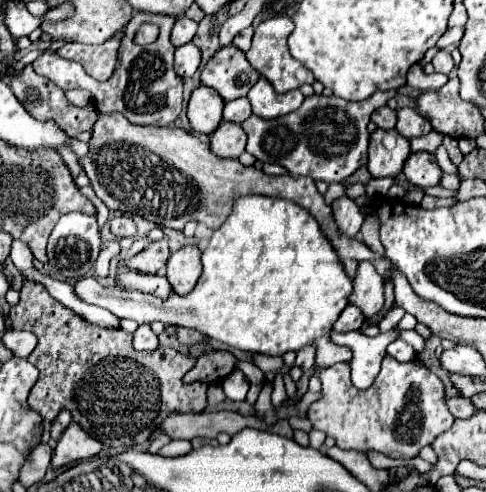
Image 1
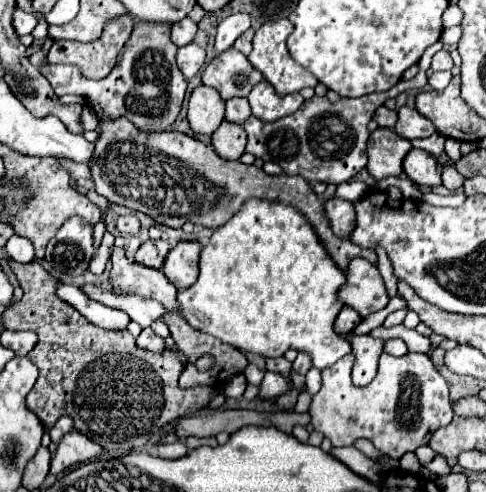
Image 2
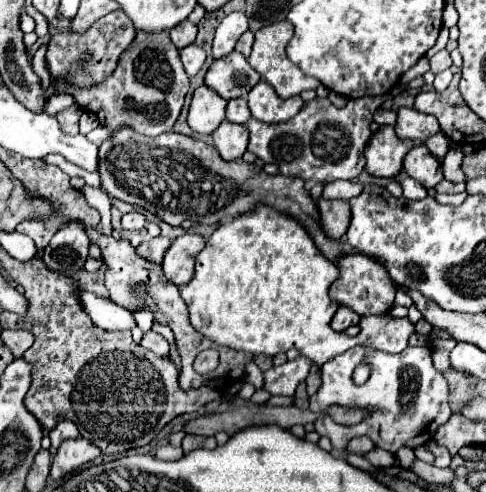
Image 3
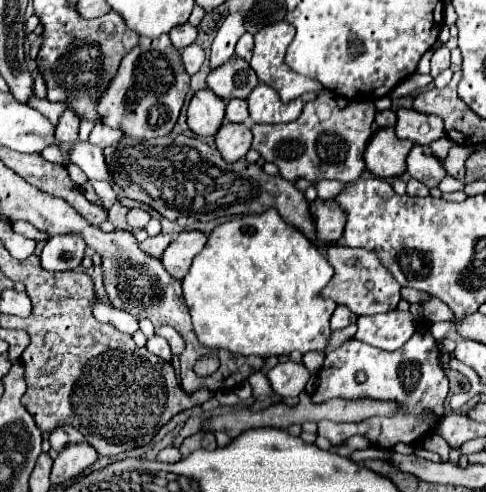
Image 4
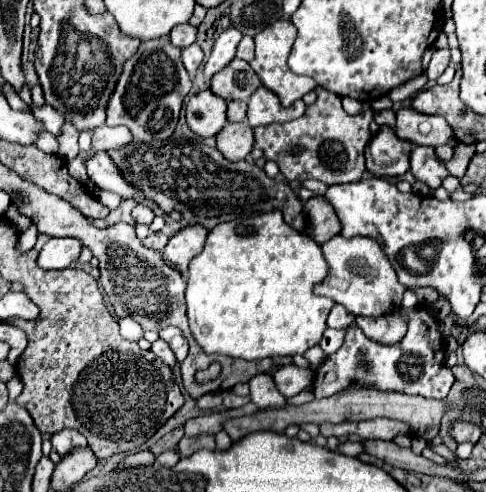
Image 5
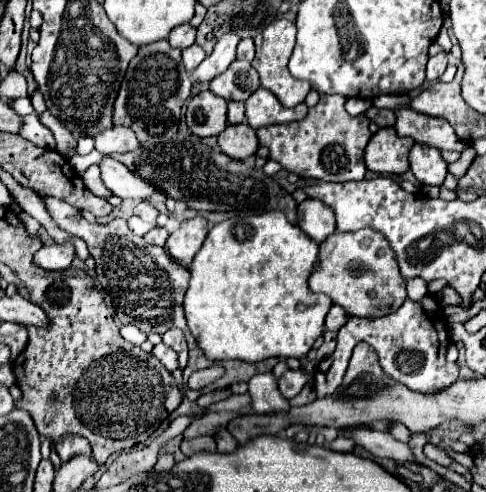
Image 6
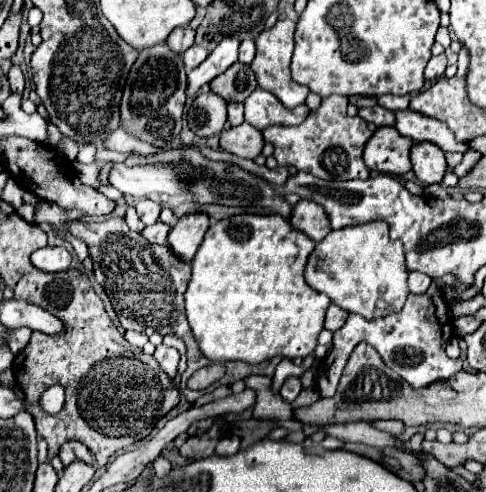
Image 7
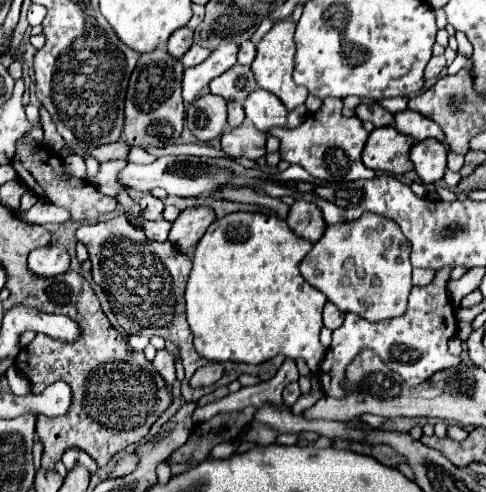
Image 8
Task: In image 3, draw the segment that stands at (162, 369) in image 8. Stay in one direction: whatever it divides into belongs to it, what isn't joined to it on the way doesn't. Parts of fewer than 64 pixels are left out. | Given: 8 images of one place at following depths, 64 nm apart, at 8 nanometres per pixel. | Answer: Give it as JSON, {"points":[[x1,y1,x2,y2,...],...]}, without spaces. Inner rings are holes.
{"points":[[152,330,142,336,140,346,144,346,146,350,152,350,152,352,158,354,158,356,168,356,168,342,166,342,160,334,156,334,156,332,152,332]]}

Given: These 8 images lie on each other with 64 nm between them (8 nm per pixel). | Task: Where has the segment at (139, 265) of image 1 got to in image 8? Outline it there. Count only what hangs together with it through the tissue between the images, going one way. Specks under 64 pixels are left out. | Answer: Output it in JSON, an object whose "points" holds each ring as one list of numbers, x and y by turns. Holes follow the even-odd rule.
{"points":[[156,220,156,222,144,222,142,230,148,236,148,240,156,240,156,242,164,242,168,238,170,232,170,222,166,220]]}

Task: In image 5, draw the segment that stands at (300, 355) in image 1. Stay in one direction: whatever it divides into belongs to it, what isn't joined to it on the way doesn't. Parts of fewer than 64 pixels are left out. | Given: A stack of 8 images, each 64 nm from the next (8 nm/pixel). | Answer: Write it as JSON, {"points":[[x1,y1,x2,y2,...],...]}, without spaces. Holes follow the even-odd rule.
{"points":[[288,364,288,366,274,370,272,378,274,378,280,394,288,394,286,398,292,398,312,384,314,372,310,368,298,368,294,364]]}

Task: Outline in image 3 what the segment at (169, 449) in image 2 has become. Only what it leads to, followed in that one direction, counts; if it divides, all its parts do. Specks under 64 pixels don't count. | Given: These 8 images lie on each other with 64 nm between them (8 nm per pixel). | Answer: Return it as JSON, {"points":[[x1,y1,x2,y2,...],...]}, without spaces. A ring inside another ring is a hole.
{"points":[[166,444,166,446,160,446,160,448,156,450,156,458,160,458,160,460,178,460,178,458,182,458,182,456,184,456,184,452,182,452,180,446,170,446,170,444]]}

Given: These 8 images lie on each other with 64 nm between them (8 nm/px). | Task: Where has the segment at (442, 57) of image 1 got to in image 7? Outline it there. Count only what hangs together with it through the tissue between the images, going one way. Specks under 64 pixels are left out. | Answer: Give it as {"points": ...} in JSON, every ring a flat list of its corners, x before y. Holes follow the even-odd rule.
{"points":[[440,54,440,56,432,56,428,66,426,66,426,78,428,80,436,80,444,74,446,70,446,54]]}

